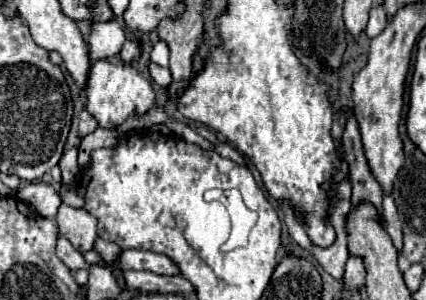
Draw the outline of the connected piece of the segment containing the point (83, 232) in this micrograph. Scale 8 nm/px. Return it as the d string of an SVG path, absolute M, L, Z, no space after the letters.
M61 203L55 221L61 229L61 235L69 239L77 251L87 253L93 249L93 243L97 239L97 219L85 209L73 209Z

